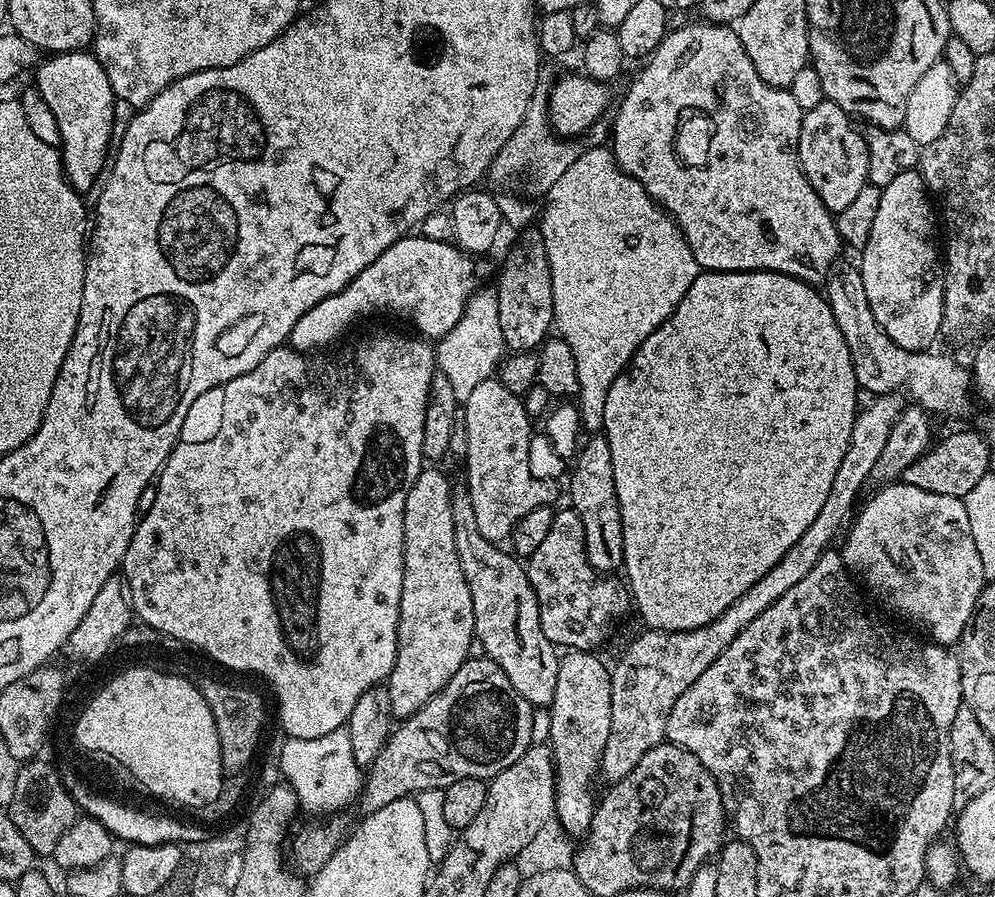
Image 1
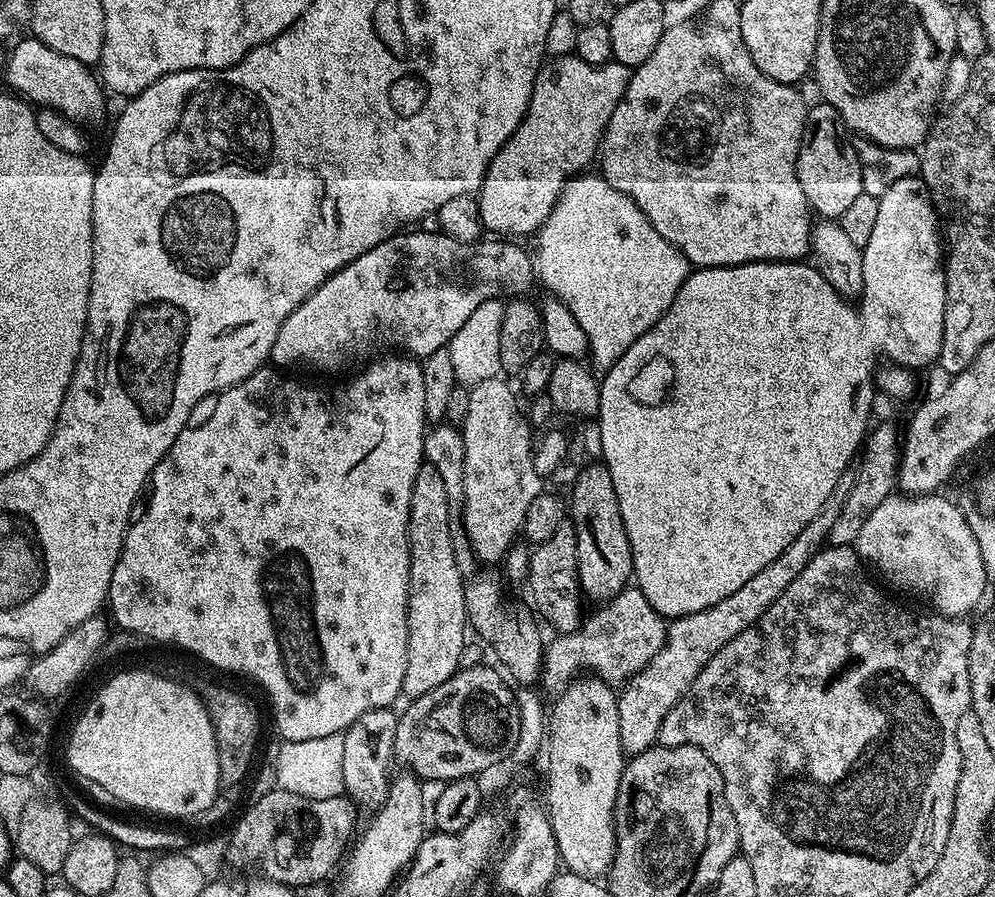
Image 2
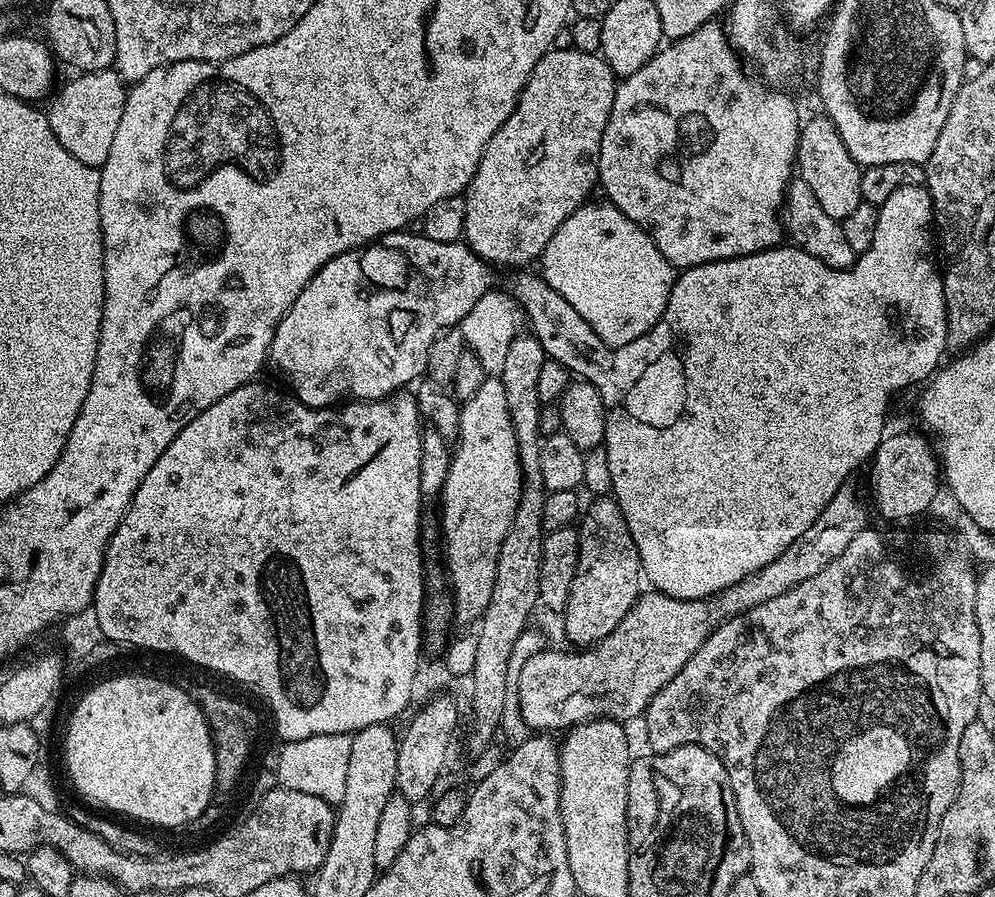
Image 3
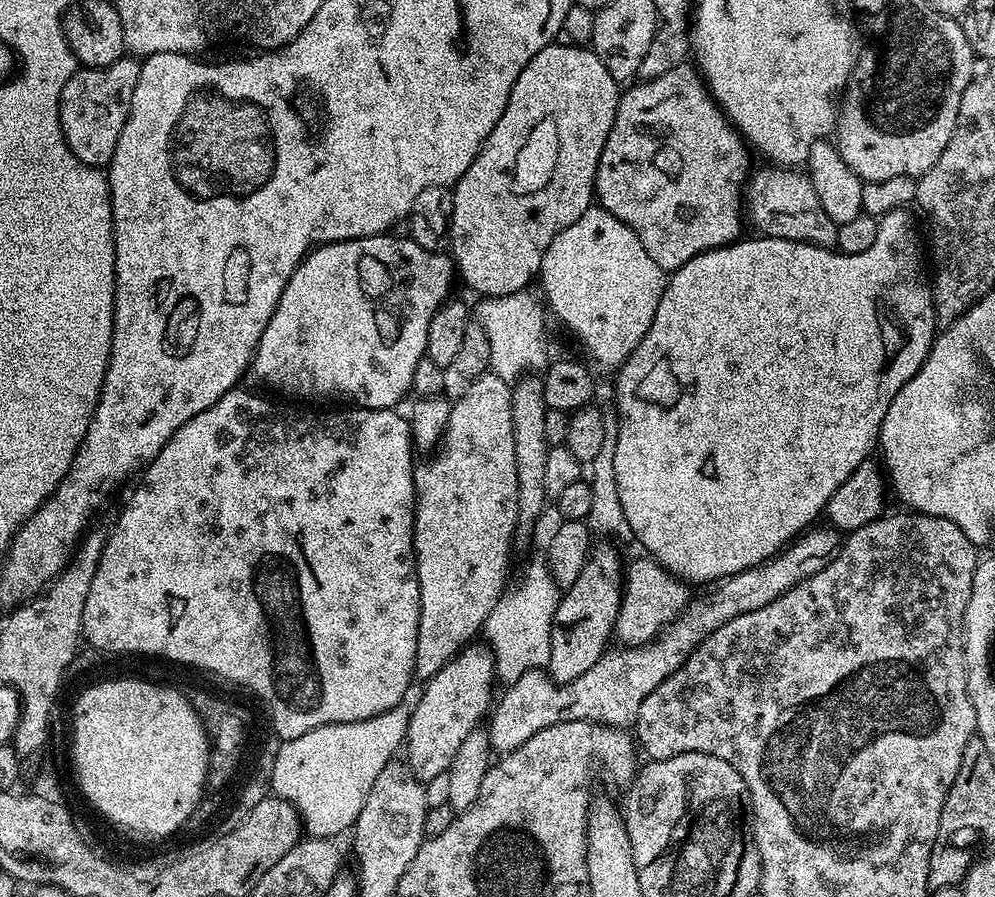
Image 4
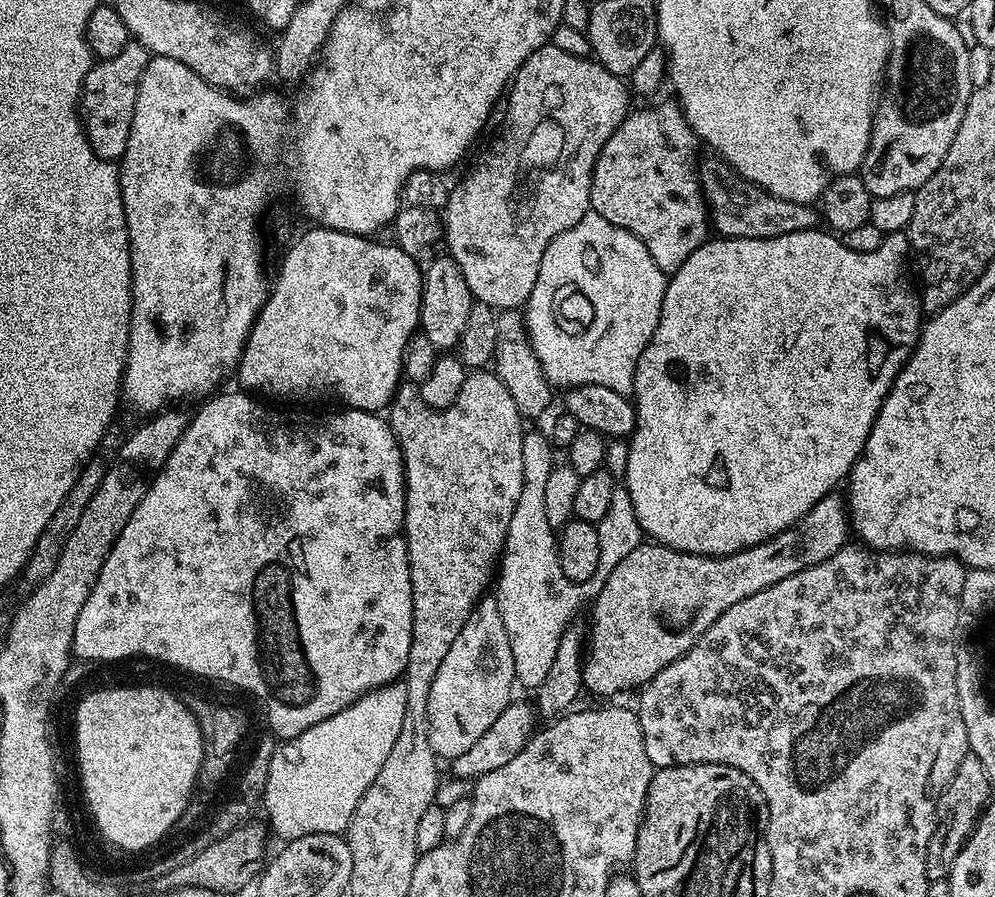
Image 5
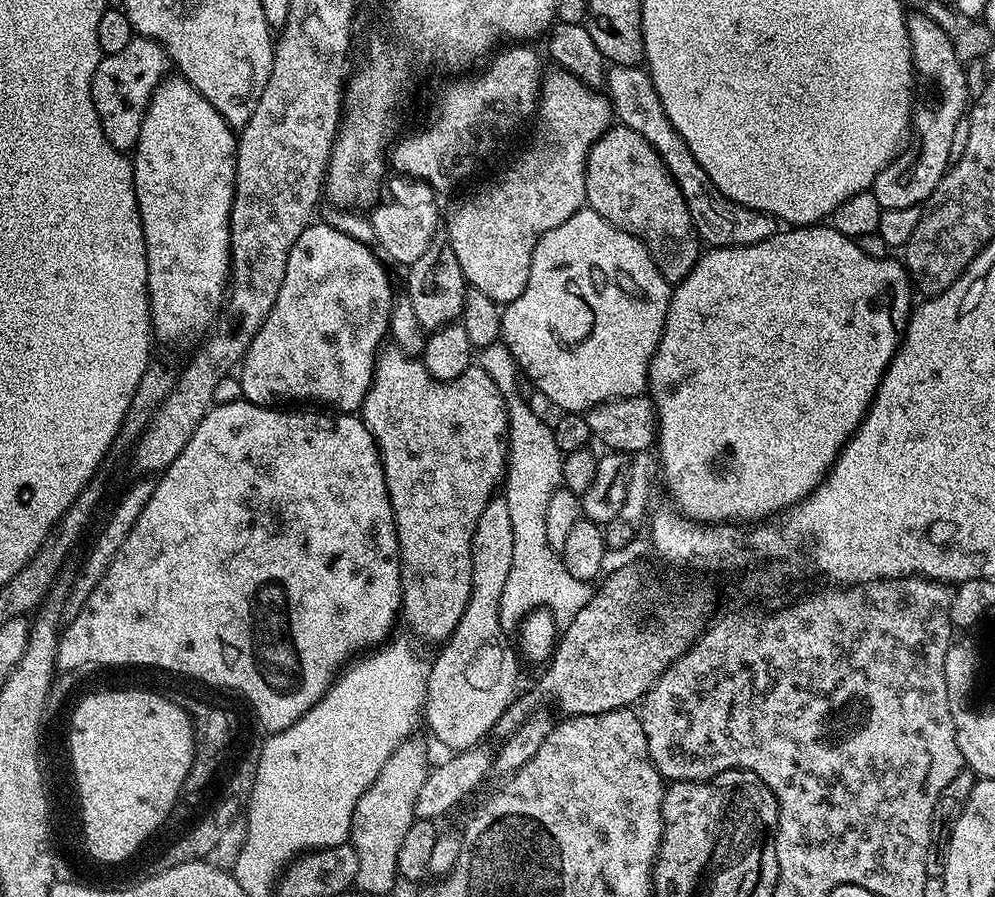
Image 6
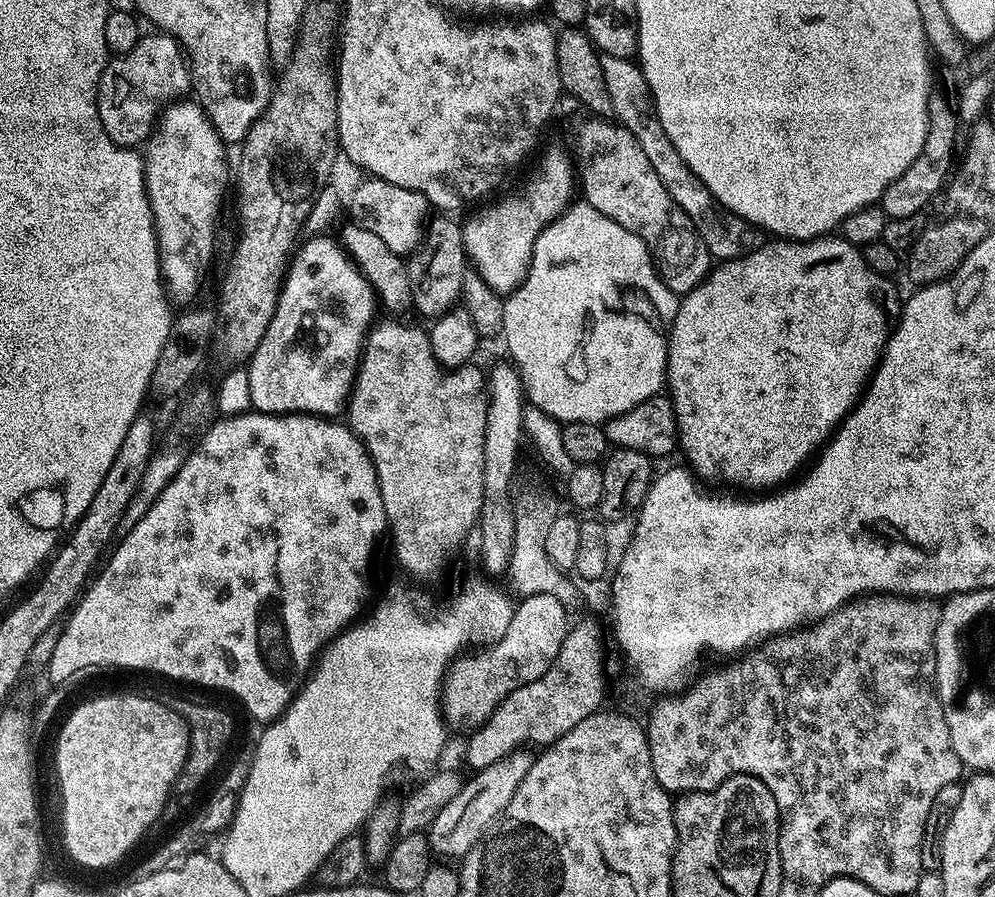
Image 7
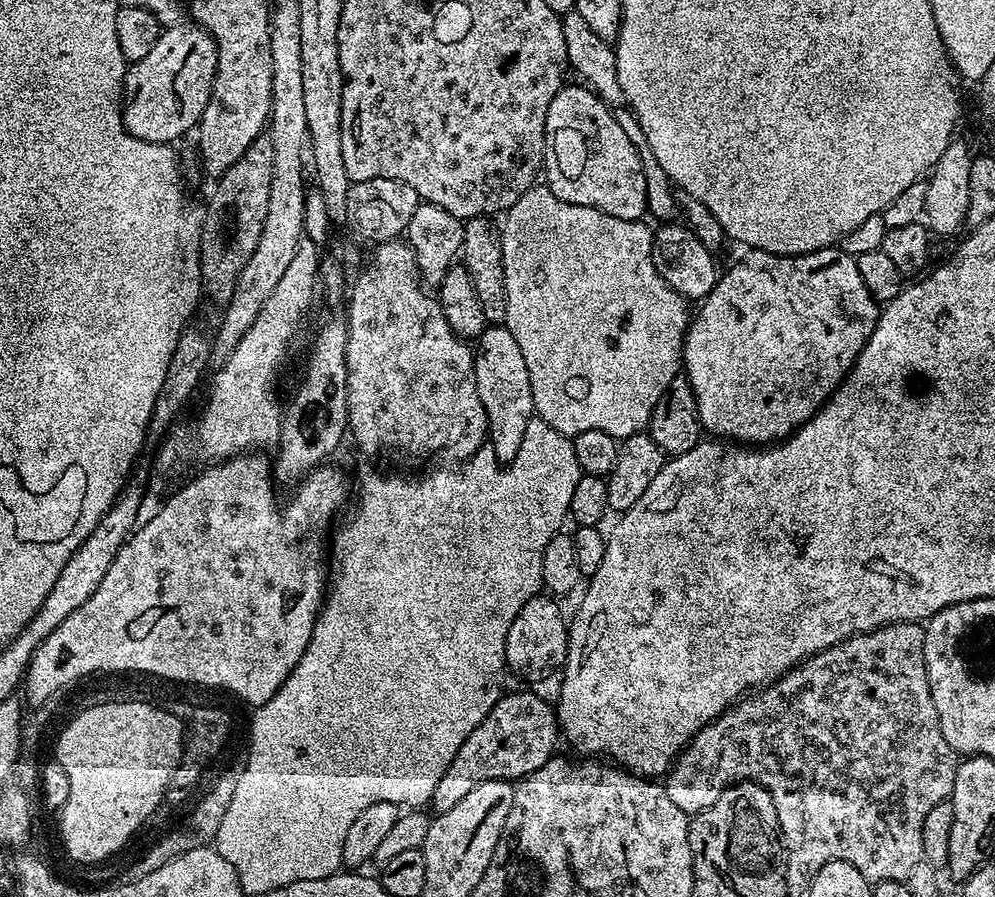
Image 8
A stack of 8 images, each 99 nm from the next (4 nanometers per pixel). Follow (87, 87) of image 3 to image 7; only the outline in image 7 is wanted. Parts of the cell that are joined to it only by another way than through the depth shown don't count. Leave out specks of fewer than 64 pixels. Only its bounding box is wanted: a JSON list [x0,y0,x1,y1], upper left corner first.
[96,34,193,148]

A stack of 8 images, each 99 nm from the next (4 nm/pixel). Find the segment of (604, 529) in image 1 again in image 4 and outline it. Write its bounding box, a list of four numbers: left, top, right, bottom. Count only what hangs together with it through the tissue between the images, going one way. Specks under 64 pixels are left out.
[546,542,625,684]

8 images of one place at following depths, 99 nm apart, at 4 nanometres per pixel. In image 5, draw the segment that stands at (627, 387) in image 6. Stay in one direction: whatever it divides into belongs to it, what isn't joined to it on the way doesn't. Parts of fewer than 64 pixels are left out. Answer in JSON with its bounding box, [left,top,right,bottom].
[523,211,666,393]

